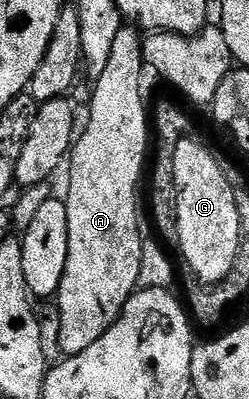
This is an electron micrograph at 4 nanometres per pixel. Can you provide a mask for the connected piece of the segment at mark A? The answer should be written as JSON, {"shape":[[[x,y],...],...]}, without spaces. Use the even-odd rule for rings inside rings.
{"shape":[[[123,28],[115,37],[114,46],[111,49],[110,60],[107,61],[106,68],[103,69],[102,76],[94,82],[96,91],[92,94],[92,107],[88,110],[88,123],[83,123],[82,129],[79,131],[78,137],[75,139],[74,145],[70,151],[70,163],[72,167],[68,170],[68,195],[66,201],[68,203],[68,259],[66,260],[66,268],[62,276],[62,284],[60,290],[54,299],[56,310],[59,311],[61,318],[61,352],[64,356],[73,354],[81,354],[86,352],[86,348],[90,348],[90,344],[94,344],[105,334],[108,329],[114,325],[120,313],[124,311],[124,305],[128,303],[129,298],[136,293],[139,284],[139,265],[142,264],[142,248],[145,239],[140,236],[140,218],[136,215],[136,185],[140,182],[140,173],[145,173],[146,162],[144,166],[144,153],[150,150],[150,114],[144,111],[144,94],[140,91],[140,81],[146,75],[146,63],[144,61],[144,43],[142,34],[136,28]]]}

